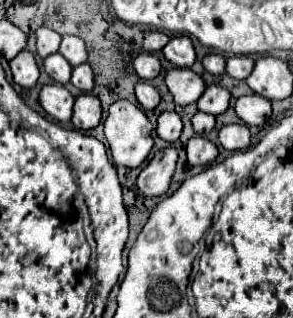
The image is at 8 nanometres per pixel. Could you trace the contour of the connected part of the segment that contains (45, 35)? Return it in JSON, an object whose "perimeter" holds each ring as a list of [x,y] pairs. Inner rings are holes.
{"perimeter":[[[38,28],[36,30],[36,50],[40,58],[48,58],[50,54],[58,52],[62,36],[50,28]]]}

